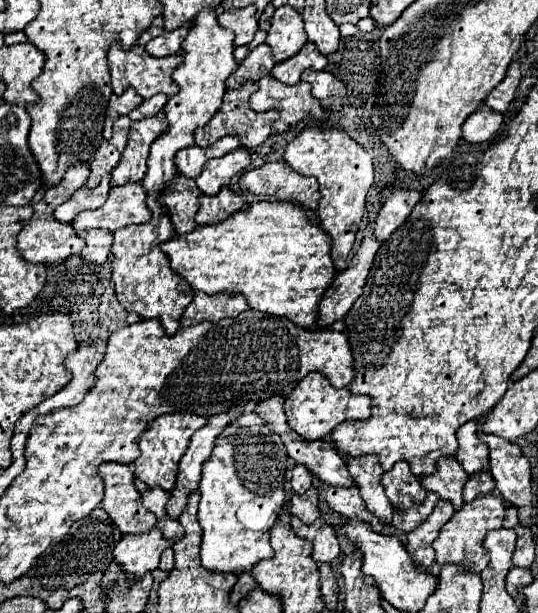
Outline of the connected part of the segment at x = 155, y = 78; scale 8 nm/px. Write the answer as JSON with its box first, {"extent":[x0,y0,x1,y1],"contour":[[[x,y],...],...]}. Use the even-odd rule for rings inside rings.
{"extent":[108,43,182,99],"contour":[[[112,43],[108,51],[108,65],[112,71],[112,91],[116,95],[124,93],[128,87],[132,87],[142,99],[148,99],[156,93],[164,93],[168,97],[178,93],[178,85],[172,81],[172,71],[182,63],[182,55],[168,55],[162,59],[156,59],[146,53],[144,47],[132,45],[130,49],[122,49],[120,43]]]}

